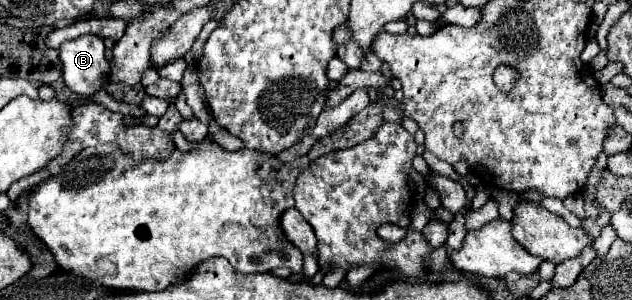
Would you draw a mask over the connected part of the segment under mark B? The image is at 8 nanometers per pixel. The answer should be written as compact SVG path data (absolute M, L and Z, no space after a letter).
M92 34L60 46L62 76L74 94L90 98L104 88L104 76L108 76L108 60L104 50L102 38Z

